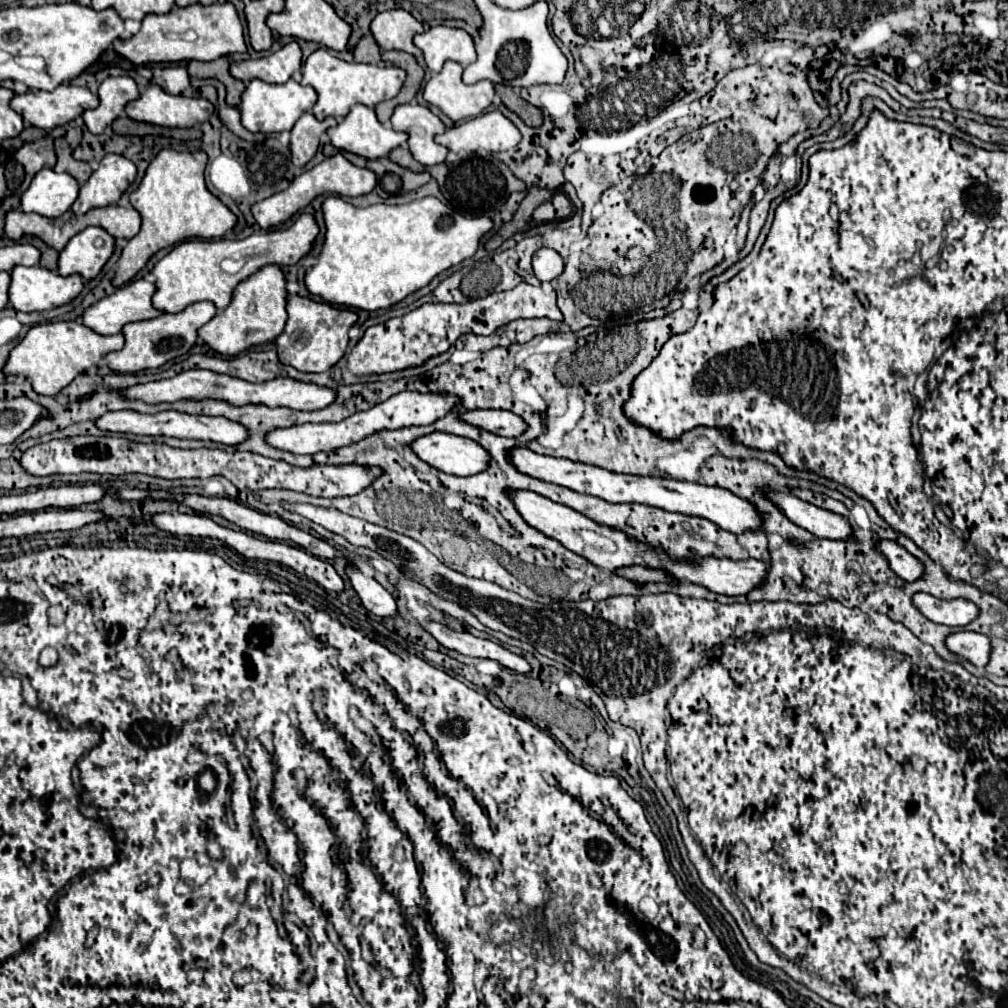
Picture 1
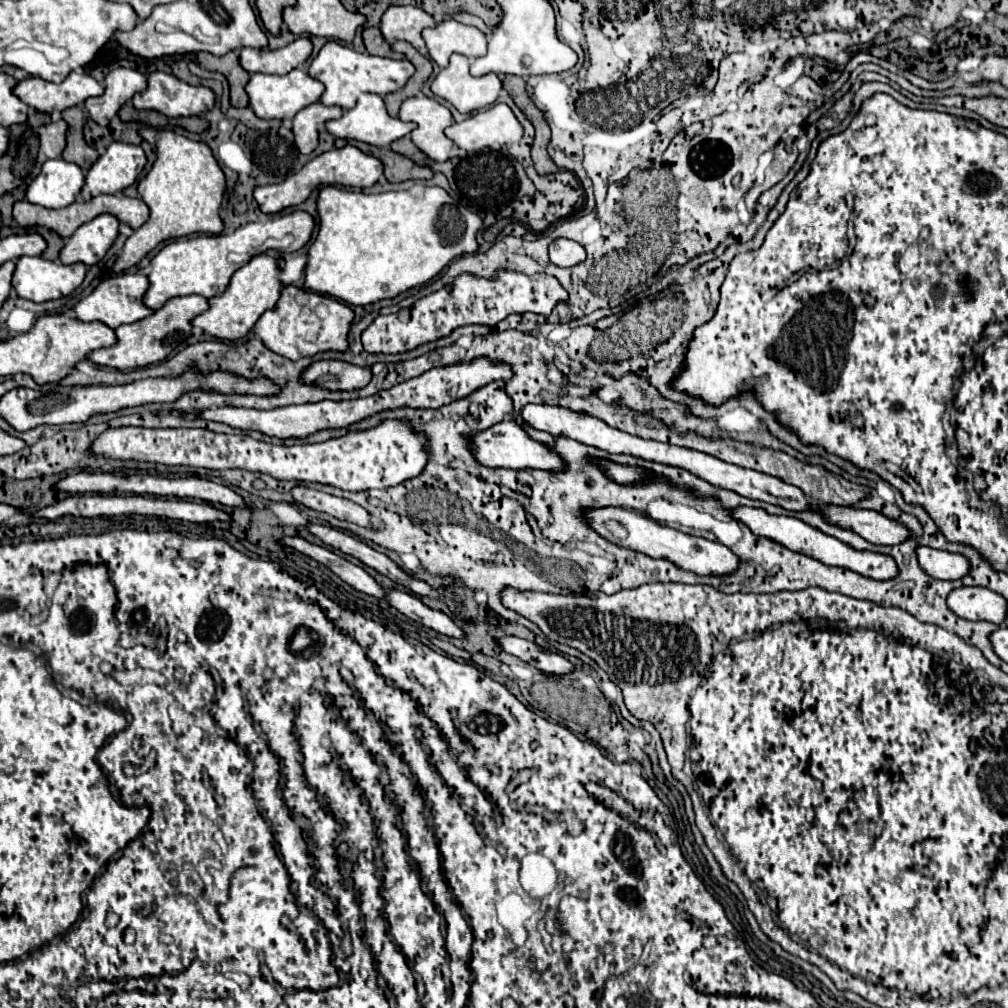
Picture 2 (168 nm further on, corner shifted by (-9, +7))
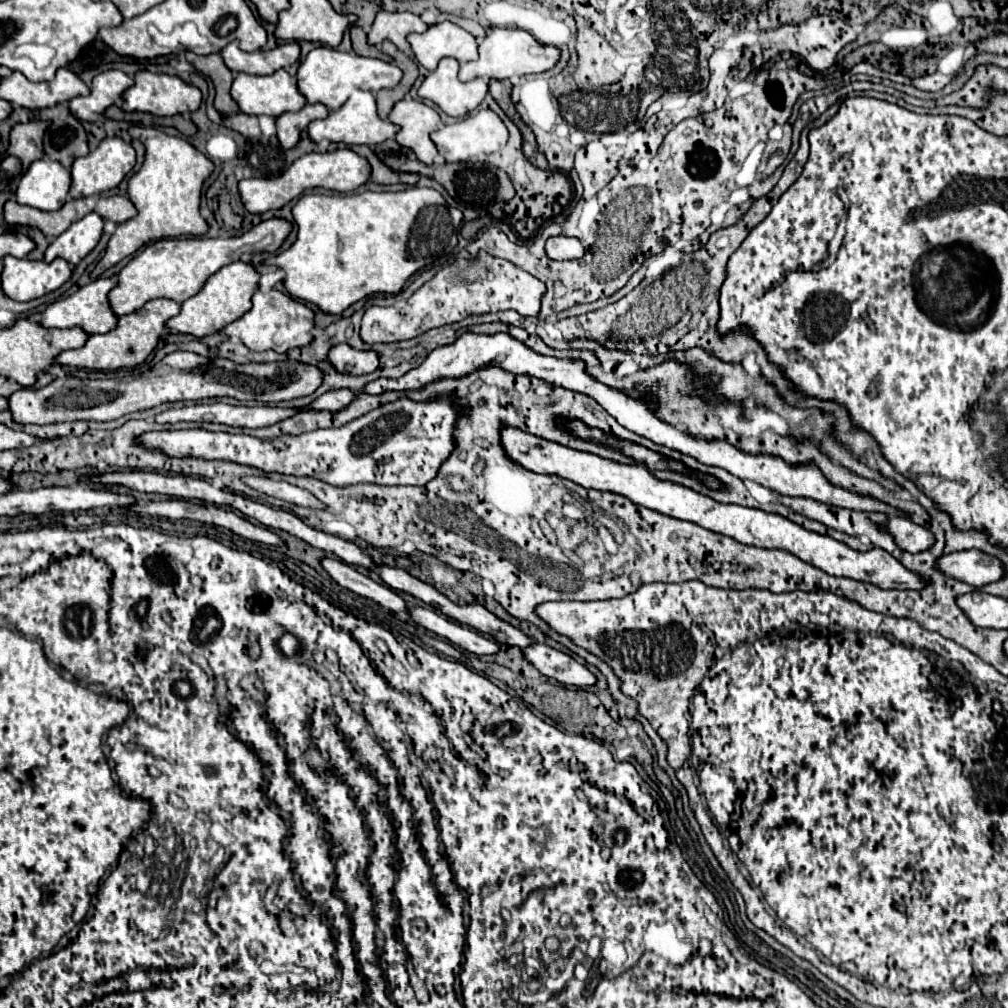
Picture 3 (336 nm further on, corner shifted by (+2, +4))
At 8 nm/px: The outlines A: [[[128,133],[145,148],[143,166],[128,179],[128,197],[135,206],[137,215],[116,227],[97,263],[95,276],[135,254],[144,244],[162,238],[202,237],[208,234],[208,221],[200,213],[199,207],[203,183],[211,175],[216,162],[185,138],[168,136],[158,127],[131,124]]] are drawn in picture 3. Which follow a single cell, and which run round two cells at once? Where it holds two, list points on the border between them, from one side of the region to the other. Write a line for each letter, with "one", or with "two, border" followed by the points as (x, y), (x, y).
A: one

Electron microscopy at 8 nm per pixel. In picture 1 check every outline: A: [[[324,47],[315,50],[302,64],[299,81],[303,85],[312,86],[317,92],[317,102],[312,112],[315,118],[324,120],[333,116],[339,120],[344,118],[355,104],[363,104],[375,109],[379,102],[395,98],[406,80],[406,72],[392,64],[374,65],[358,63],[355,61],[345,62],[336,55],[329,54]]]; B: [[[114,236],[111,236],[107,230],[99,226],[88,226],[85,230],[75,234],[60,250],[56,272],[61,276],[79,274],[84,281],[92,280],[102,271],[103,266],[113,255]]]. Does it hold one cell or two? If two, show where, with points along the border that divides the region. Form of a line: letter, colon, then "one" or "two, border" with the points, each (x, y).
A: one
B: one

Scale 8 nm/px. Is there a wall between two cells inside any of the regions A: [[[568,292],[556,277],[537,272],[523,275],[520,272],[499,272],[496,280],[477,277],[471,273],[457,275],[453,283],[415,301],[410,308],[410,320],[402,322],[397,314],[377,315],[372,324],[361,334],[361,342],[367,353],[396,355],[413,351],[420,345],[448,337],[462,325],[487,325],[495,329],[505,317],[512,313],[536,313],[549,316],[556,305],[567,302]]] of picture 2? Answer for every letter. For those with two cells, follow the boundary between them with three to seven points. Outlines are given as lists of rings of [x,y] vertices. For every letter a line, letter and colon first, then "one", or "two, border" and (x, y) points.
A: one

